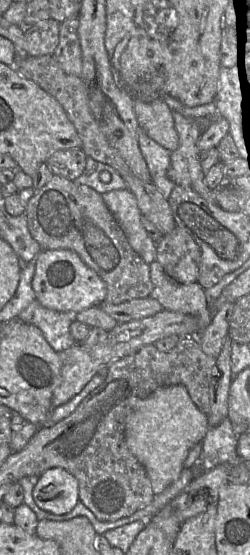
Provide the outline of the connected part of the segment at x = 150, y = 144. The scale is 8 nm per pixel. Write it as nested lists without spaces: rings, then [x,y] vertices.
[[[140,126],[138,142],[146,160],[152,182],[163,193],[164,197],[168,199],[176,185],[167,174],[171,163],[171,151],[150,138]]]

